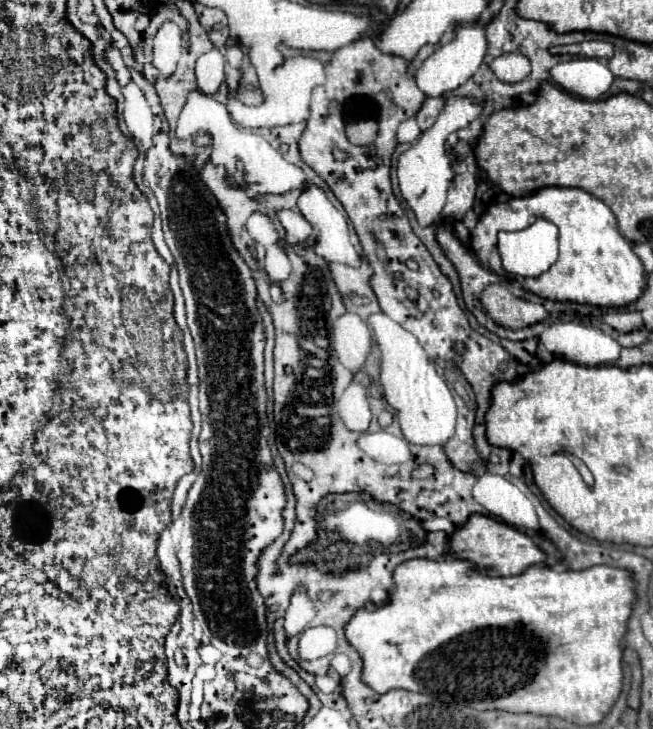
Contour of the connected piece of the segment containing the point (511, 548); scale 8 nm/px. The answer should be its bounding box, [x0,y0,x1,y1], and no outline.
[451,514,545,576]

